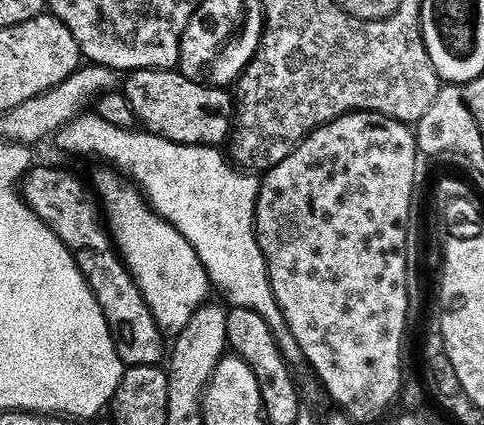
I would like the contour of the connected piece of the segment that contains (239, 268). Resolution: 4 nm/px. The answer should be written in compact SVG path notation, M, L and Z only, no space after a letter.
M83 112L71 119L54 133L52 145L66 154L103 158L114 165L111 167L129 175L154 211L196 248L196 256L200 256L200 264L204 264L208 272L211 287L217 293L219 290L231 307L248 308L264 316L264 324L272 328L272 336L278 341L287 363L294 368L303 365L302 349L278 307L268 264L254 231L260 182L253 173L235 168L221 149L176 144L149 132L116 128L116 124L108 124L108 120L96 112Z

